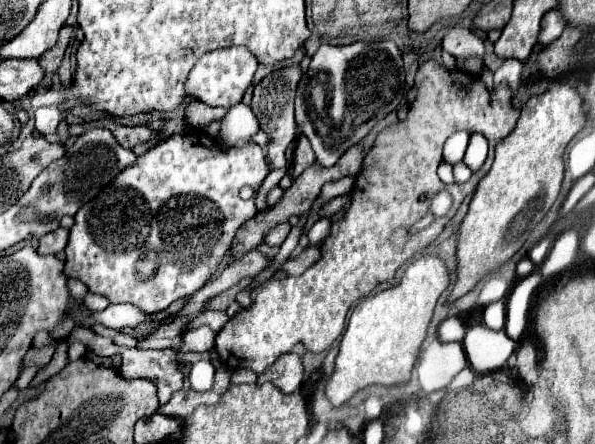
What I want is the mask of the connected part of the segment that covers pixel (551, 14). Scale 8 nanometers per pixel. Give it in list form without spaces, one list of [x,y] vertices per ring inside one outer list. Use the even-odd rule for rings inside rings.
[[[557,9],[547,11],[543,21],[541,21],[541,31],[539,31],[539,43],[541,45],[549,45],[553,43],[565,29],[565,19],[561,17],[561,13]]]

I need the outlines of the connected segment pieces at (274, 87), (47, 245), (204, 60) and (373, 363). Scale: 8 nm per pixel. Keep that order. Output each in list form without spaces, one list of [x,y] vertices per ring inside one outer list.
[[[299,67],[279,69],[273,75],[267,75],[259,85],[255,85],[255,91],[253,91],[251,111],[255,113],[261,131],[265,131],[269,135],[267,159],[271,161],[273,169],[287,167],[285,149],[295,141],[295,135],[297,135],[297,125],[295,125],[295,115],[293,115],[293,101],[295,101],[295,91],[297,91],[299,79],[301,79],[301,69]]]
[[[59,227],[57,231],[51,231],[51,233],[47,233],[39,239],[39,249],[37,251],[43,253],[43,255],[49,255],[49,253],[57,255],[65,249],[67,241],[69,241],[69,229]]]
[[[229,47],[229,49],[217,49],[211,53],[205,53],[197,65],[193,67],[189,81],[185,83],[185,89],[189,91],[189,97],[199,99],[207,105],[219,105],[219,107],[231,107],[241,101],[245,89],[251,85],[253,75],[257,69],[257,59],[245,49],[245,47]]]
[[[427,255],[409,265],[399,285],[369,295],[353,309],[343,333],[335,371],[325,385],[325,395],[333,407],[341,407],[357,391],[369,385],[405,385],[419,357],[419,347],[427,335],[439,295],[449,287],[449,271],[437,255]]]

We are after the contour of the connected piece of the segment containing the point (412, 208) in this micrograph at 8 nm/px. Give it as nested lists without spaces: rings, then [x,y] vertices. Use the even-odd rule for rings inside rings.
[[[425,61],[419,67],[415,85],[417,97],[411,103],[407,119],[385,127],[365,155],[361,173],[355,179],[351,205],[343,219],[331,223],[329,237],[319,245],[319,261],[299,277],[273,279],[263,285],[253,305],[233,315],[217,333],[215,351],[229,371],[251,369],[259,375],[297,343],[303,343],[303,347],[313,353],[327,351],[343,333],[349,307],[357,299],[369,295],[379,283],[391,281],[407,259],[439,237],[463,199],[473,193],[477,183],[487,175],[495,145],[515,129],[521,113],[521,107],[513,103],[507,83],[499,83],[489,91],[481,77],[461,69],[445,69],[435,61]],[[455,131],[485,135],[489,141],[489,155],[485,165],[475,171],[467,183],[445,185],[437,177],[437,167],[441,163],[443,143]],[[441,189],[447,189],[453,195],[449,217],[435,217],[429,211],[431,199]],[[397,227],[405,227],[411,235],[405,249],[395,249],[389,241]]]

